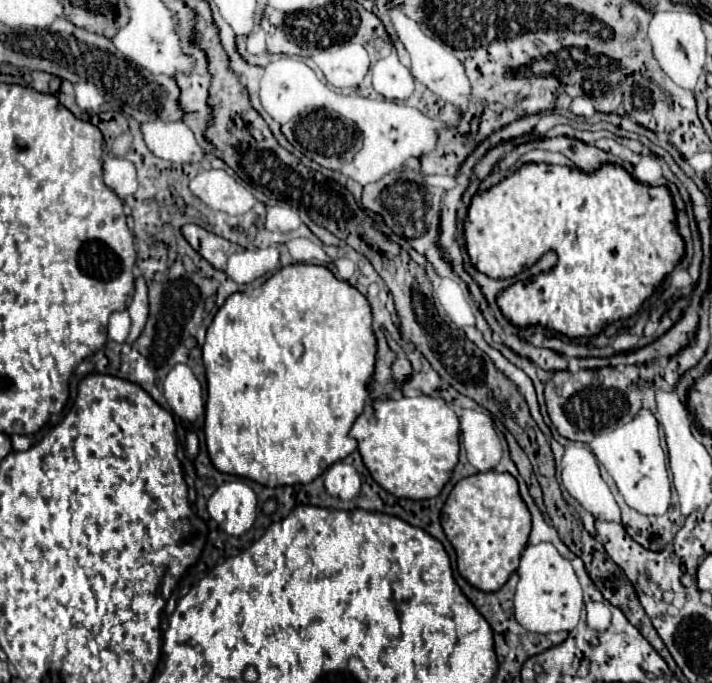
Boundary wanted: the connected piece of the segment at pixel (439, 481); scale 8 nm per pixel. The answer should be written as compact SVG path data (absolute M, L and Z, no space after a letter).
M430 395L402 397L398 401L370 401L350 429L350 437L358 441L358 451L372 479L394 497L404 499L432 499L442 491L458 463L458 435L460 423L456 413L446 405L446 401Z

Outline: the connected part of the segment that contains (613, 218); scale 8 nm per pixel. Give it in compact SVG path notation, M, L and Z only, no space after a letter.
M526 163L526 165L522 165L518 171L514 171L512 175L508 175L506 179L502 179L500 183L490 187L488 191L478 191L472 197L472 203L468 207L466 221L464 221L464 241L466 241L466 251L470 255L470 263L480 273L486 273L488 277L512 277L512 275L520 273L526 265L532 265L530 261L538 261L546 251L554 249L556 255L558 255L556 267L552 267L546 273L536 275L530 281L518 281L510 285L502 293L498 293L496 301L498 301L500 311L504 313L504 317L512 325L516 325L516 327L540 325L540 327L548 327L548 329L558 331L558 333L568 335L568 337L592 337L592 335L600 333L600 329L604 329L606 323L616 321L616 319L626 319L632 313L636 313L638 307L654 293L662 283L662 279L674 269L674 265L684 255L684 241L682 241L682 237L676 231L674 203L672 203L672 197L670 197L668 189L666 187L650 187L650 185L638 183L638 181L632 179L632 175L626 169L622 169L620 165L612 165L612 163L604 163L592 173L580 171L578 167L556 167L556 165L546 165L546 163Z

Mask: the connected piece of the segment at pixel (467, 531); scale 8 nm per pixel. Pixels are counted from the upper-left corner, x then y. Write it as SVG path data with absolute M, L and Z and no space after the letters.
M476 473L460 479L442 507L442 529L458 557L460 575L480 591L498 591L516 571L530 535L530 511L510 473Z

